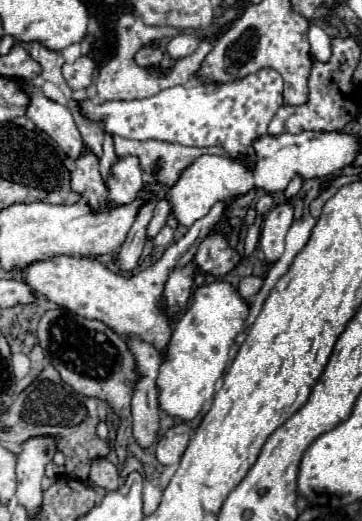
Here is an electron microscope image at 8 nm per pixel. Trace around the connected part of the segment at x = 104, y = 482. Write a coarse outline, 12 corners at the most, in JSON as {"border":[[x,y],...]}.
{"border":[[92,460],[92,484],[104,490],[120,486],[116,466]]}

